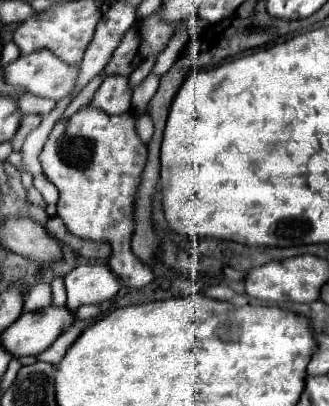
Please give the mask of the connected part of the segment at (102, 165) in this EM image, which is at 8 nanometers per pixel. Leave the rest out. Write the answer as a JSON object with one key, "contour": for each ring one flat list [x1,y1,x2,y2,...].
{"contour":[[94,105,82,107,70,119,62,119,60,123,56,123,38,155,44,175,60,191,58,211,62,211,60,217,64,219,68,231,72,231,82,239,108,241,112,245,112,257,108,267,126,287,132,289,142,289,154,281,152,269,144,265,130,249,130,239,134,231,134,195,140,185,140,175,146,165,146,155,148,155,146,145,140,141,134,129,134,115,130,113,108,115]]}

